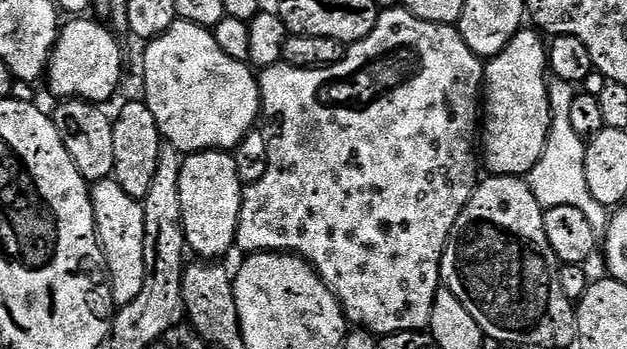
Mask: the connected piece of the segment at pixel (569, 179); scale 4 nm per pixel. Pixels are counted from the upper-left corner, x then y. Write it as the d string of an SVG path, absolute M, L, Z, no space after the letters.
M552 77L547 87L551 105L551 131L545 148L541 152L541 160L537 160L537 164L529 175L531 191L539 205L544 208L548 206L581 208L581 212L589 216L589 224L593 224L596 235L606 235L609 210L597 200L593 200L593 192L589 192L589 184L585 180L585 156L587 155L585 139L577 136L577 132L573 132L573 123L569 120L569 107L573 105L577 93L576 87L557 77Z

